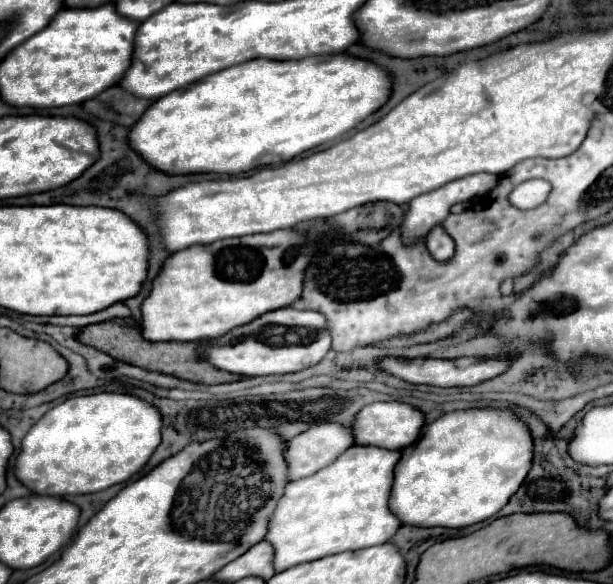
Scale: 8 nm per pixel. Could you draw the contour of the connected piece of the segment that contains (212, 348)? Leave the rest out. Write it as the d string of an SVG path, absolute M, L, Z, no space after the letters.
M294 307L264 313L248 325L236 327L218 339L206 339L204 355L222 371L238 375L282 375L316 365L332 345L328 321L318 311L298 311Z

